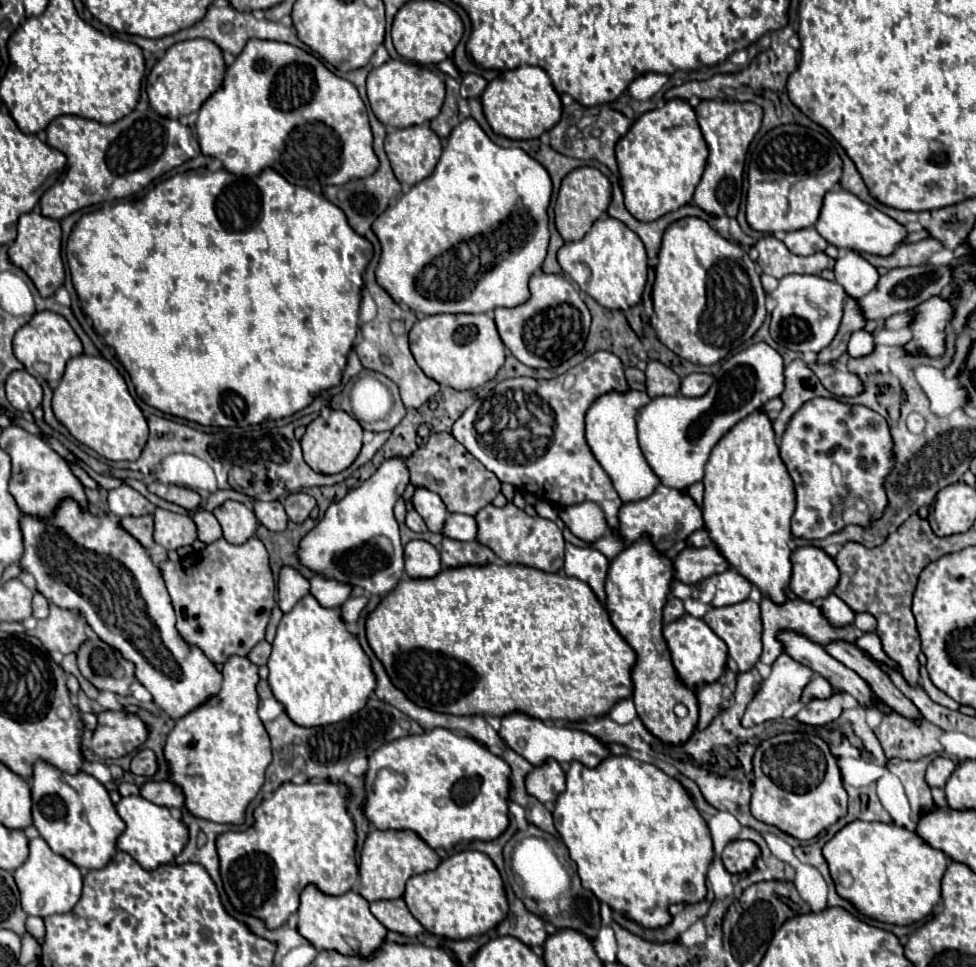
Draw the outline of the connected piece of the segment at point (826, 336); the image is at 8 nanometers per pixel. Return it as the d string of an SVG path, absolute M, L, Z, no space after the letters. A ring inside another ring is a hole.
M788 274L784 278L778 280L778 288L770 292L770 298L776 302L772 314L770 314L770 336L774 342L778 342L780 346L794 350L794 352L820 352L822 348L826 348L840 326L842 320L842 310L844 310L844 288L836 282L828 282L820 276L810 276L810 274ZM820 310L826 312L826 316L820 314Z

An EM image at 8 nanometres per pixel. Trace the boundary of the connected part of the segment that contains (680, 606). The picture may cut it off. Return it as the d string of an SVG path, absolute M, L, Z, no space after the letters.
M670 596L668 602L666 602L666 606L664 606L664 624L672 622L672 620L678 620L682 614L686 614L686 610L684 610L684 602L682 602L680 598Z

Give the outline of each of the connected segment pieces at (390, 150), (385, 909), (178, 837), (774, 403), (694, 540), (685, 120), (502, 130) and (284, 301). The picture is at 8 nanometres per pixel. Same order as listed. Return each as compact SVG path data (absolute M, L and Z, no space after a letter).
M424 123L390 130L384 142L384 150L398 182L414 186L434 172L442 144L429 123Z
M402 898L370 902L370 912L392 932L400 932L410 938L424 932L424 926L408 912L408 906Z
M128 796L122 798L116 806L120 818L126 822L124 834L118 838L118 848L128 852L142 868L156 870L158 866L174 862L174 858L182 852L182 848L188 842L188 830L186 826L172 818L170 810L164 806L156 806L142 796Z
M776 397L761 407L761 411L765 412L771 420L775 419L780 410L783 408L782 401Z
M700 530L700 532L692 532L692 536L688 536L686 544L692 548L704 548L704 546L712 546L712 540L706 530Z
M668 100L662 108L642 114L616 144L616 160L628 212L640 222L652 222L688 204L704 172L708 146L686 100Z
M520 66L514 70L504 70L494 78L484 94L480 96L484 116L494 130L494 134L512 138L512 140L530 140L538 138L542 132L550 130L562 114L562 102L558 92L552 88L548 74L538 66Z
M198 170L158 182L142 198L120 200L84 214L68 238L66 256L82 310L92 318L94 330L104 342L116 350L118 360L136 386L136 394L148 406L204 426L250 426L292 416L310 406L322 390L340 384L346 356L352 350L358 332L362 272L372 256L372 244L348 226L346 216L338 206L306 188L286 182L274 170L264 170L258 178L250 180L238 178L226 170Z

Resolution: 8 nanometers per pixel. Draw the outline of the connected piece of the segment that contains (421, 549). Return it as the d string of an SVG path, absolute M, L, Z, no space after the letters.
M410 540L404 546L404 570L410 578L432 578L442 570L438 550L426 540Z

